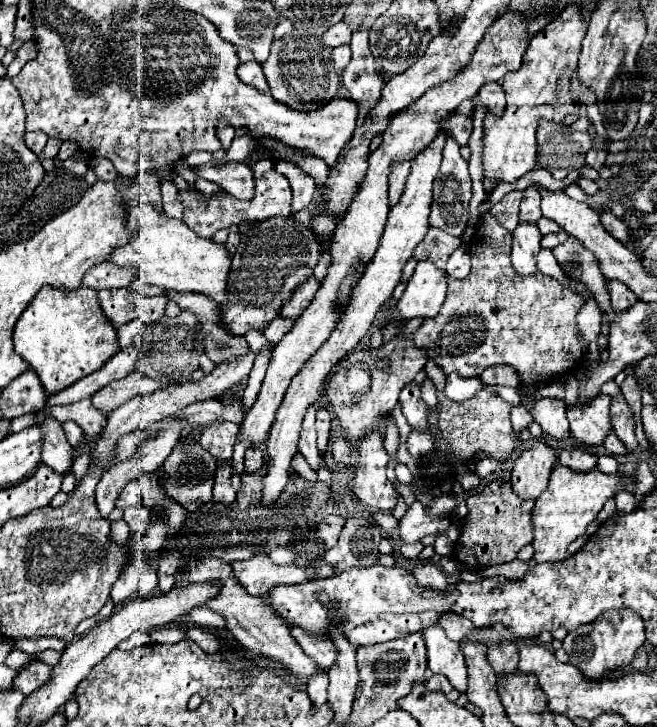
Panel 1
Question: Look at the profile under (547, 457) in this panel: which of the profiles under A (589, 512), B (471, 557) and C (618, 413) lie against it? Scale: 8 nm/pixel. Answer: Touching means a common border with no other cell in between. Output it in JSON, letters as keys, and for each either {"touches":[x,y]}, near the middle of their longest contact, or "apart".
{"A":{"touches":[548,481]},"B":{"touches":[517,494]},"C":"apart"}

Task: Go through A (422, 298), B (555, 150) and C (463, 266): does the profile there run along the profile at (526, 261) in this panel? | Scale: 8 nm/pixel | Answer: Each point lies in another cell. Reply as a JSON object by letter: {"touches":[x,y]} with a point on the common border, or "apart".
{"A":"apart","B":"apart","C":"apart"}

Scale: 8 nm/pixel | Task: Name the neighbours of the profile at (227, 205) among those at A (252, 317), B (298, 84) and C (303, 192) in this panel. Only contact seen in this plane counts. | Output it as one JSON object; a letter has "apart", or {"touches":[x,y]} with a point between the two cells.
{"A":{"touches":[274,216]},"B":"apart","C":{"touches":[288,182]}}

